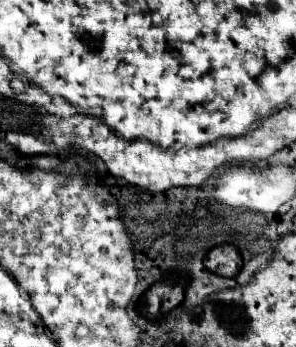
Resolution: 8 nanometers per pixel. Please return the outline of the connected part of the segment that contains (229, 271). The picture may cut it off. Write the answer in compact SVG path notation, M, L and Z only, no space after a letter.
M224 244L224 246L212 248L206 254L204 266L212 274L218 274L218 276L224 276L224 278L234 278L238 274L238 270L242 268L242 258L240 258L240 254L234 246Z

